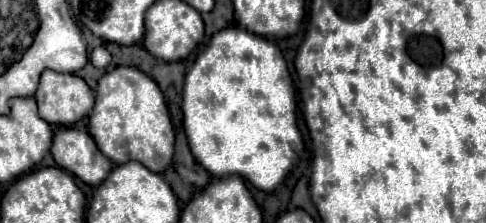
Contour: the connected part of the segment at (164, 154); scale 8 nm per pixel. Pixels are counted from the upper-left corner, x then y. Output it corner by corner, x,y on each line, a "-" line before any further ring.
116,67
100,77
88,131
96,139
100,151
118,165
140,161
150,171
162,173
172,161
174,129
164,95
156,81
136,67

